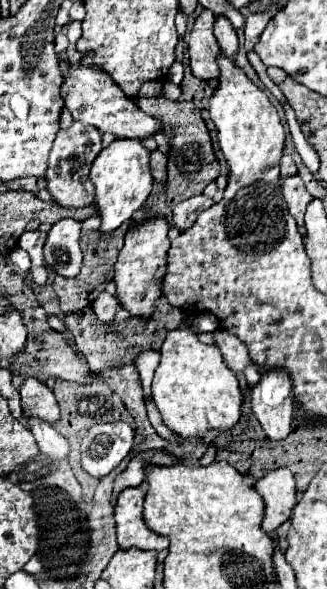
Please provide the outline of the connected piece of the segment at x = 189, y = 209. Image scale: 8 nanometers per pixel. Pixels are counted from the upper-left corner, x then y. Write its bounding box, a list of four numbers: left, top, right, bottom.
[173,194,213,230]

